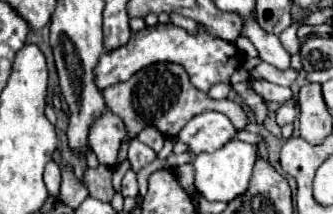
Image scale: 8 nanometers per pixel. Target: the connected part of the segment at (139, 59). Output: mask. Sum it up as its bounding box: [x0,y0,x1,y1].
[95,23,245,91]

